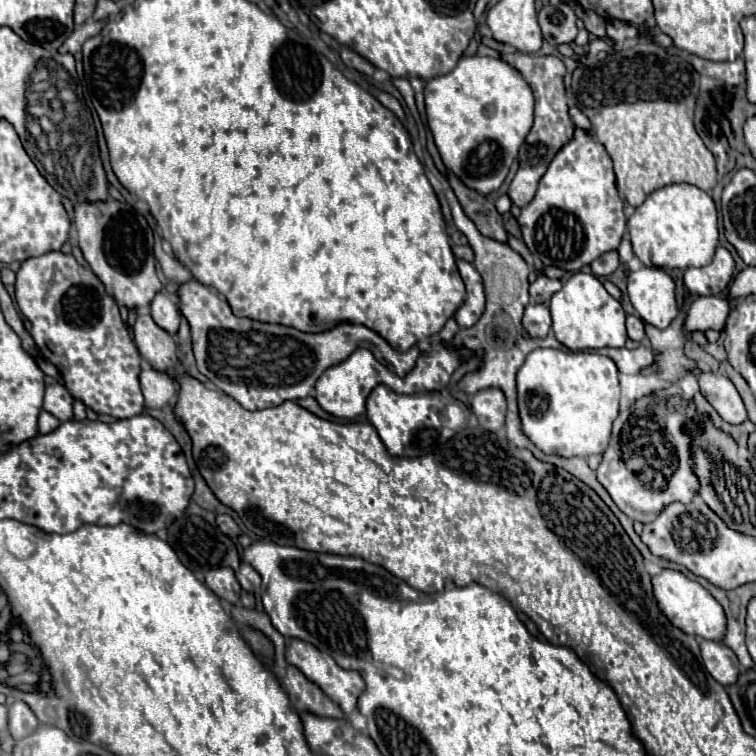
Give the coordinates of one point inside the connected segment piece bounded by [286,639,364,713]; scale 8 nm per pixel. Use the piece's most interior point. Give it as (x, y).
(343, 687)

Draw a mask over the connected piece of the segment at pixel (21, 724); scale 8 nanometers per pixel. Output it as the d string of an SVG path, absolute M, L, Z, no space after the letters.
M14 701L8 707L8 731L14 739L24 739L38 727L38 719L24 701Z

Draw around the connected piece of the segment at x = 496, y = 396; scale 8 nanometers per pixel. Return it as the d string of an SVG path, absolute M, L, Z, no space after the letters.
M498 387L482 389L472 399L472 411L478 417L480 427L484 427L488 431L496 431L504 425L506 397Z

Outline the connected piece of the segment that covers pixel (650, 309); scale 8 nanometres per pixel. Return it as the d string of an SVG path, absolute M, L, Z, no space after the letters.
M642 267L628 275L628 295L638 315L658 327L666 329L678 315L674 281L658 267Z

